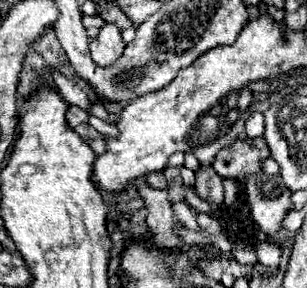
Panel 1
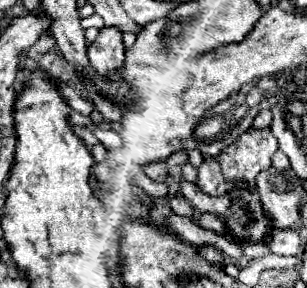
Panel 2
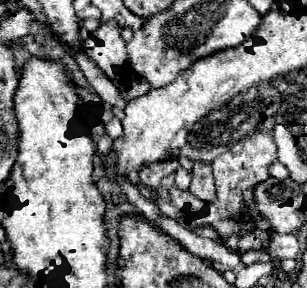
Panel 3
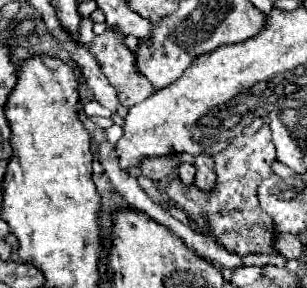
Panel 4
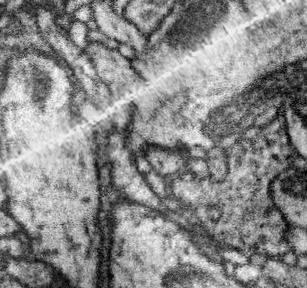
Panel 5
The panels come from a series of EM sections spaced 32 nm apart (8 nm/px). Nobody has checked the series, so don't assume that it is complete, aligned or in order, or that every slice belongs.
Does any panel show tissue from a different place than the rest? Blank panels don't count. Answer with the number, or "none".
none

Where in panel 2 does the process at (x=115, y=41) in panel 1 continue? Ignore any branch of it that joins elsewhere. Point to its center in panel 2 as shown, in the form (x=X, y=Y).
(x=107, y=54)

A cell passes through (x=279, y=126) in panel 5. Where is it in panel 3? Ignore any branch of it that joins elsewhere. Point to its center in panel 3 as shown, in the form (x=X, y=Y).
(x=239, y=227)

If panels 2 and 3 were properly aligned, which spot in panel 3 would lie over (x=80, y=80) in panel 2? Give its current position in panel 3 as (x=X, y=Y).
(x=81, y=69)

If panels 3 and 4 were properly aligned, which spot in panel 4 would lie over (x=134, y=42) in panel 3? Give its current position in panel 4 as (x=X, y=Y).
(x=138, y=44)

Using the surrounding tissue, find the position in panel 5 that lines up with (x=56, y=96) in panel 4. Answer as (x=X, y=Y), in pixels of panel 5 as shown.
(x=47, y=99)

